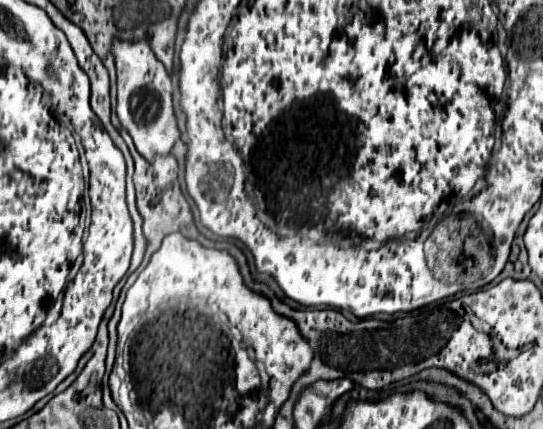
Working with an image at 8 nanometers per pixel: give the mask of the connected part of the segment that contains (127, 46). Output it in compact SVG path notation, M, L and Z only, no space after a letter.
M147 39L143 41L119 41L111 45L111 53L117 65L117 117L121 127L133 137L137 151L151 163L157 155L169 155L173 145L181 139L175 107L173 85L165 65L155 57Z

